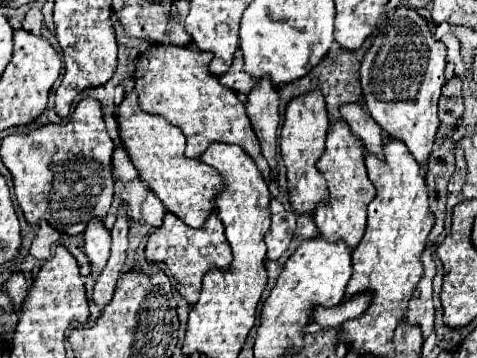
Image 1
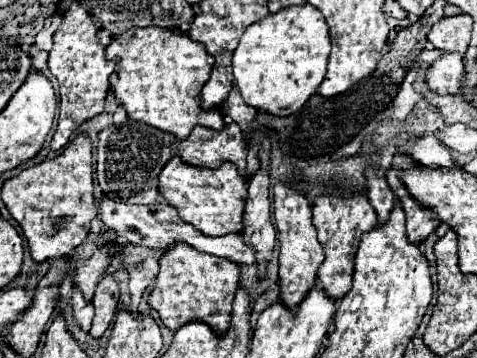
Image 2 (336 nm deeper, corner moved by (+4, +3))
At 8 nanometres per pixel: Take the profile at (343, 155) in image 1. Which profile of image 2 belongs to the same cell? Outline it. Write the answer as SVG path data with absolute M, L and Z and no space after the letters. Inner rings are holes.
M319 195L313 201L313 225L319 233L325 259L319 267L319 285L333 297L339 299L351 289L353 261L357 253L357 243L365 231L371 231L377 225L377 213L369 205L367 195L357 197L337 197L337 195Z

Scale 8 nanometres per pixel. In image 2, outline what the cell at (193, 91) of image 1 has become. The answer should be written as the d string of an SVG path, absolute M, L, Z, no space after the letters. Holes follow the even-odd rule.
M161 27L129 29L123 35L113 37L113 43L107 47L107 57L119 59L109 81L129 119L157 127L177 139L189 137L195 125L205 125L217 131L225 127L217 107L201 109L200 93L211 75L215 59L187 33Z

